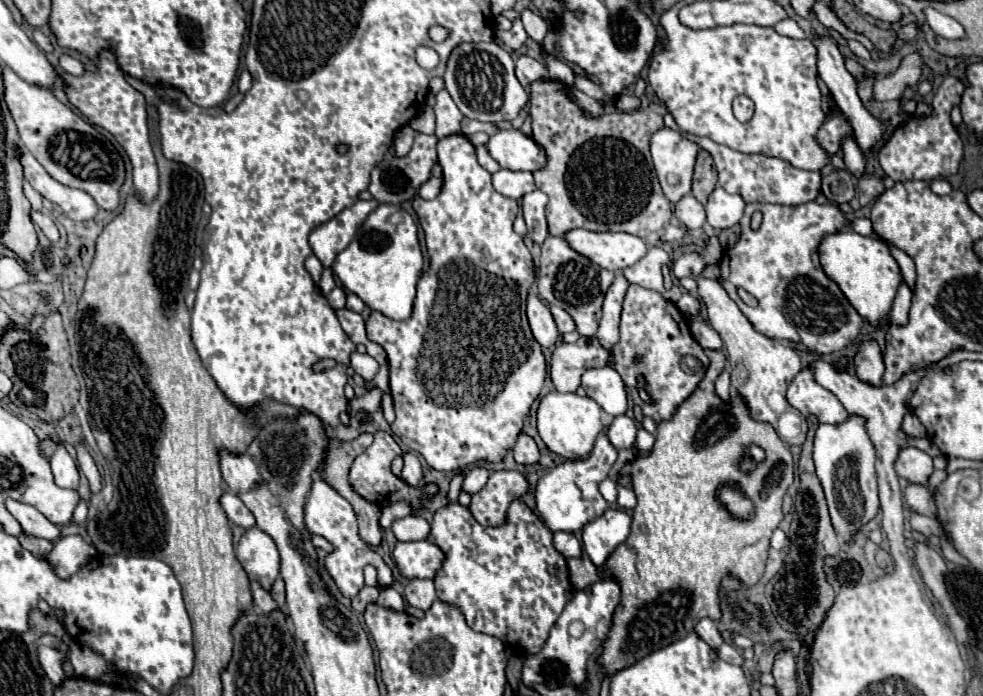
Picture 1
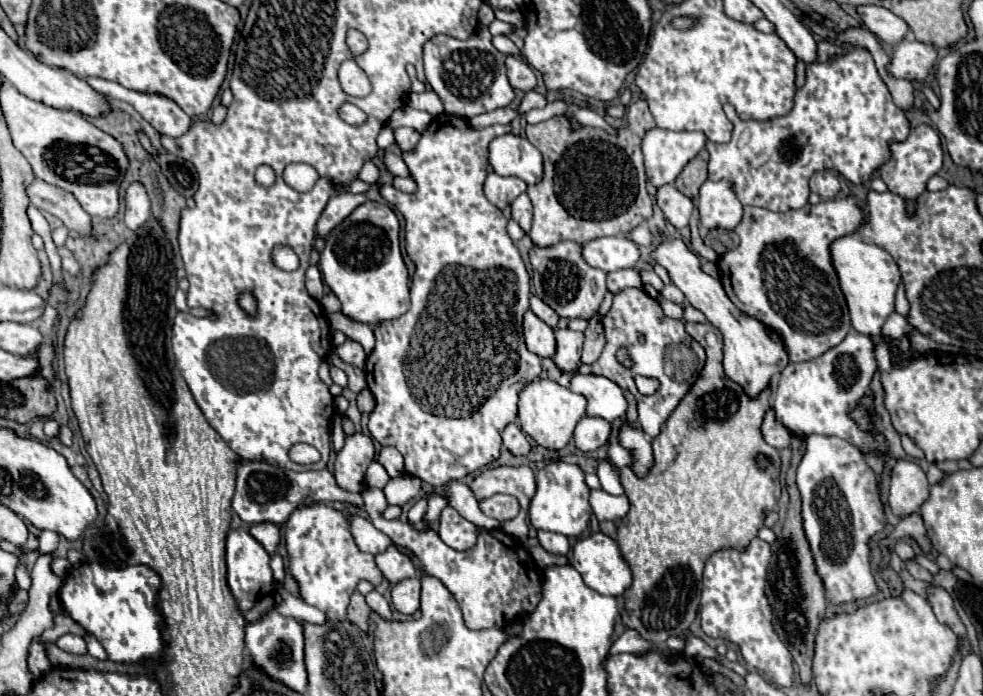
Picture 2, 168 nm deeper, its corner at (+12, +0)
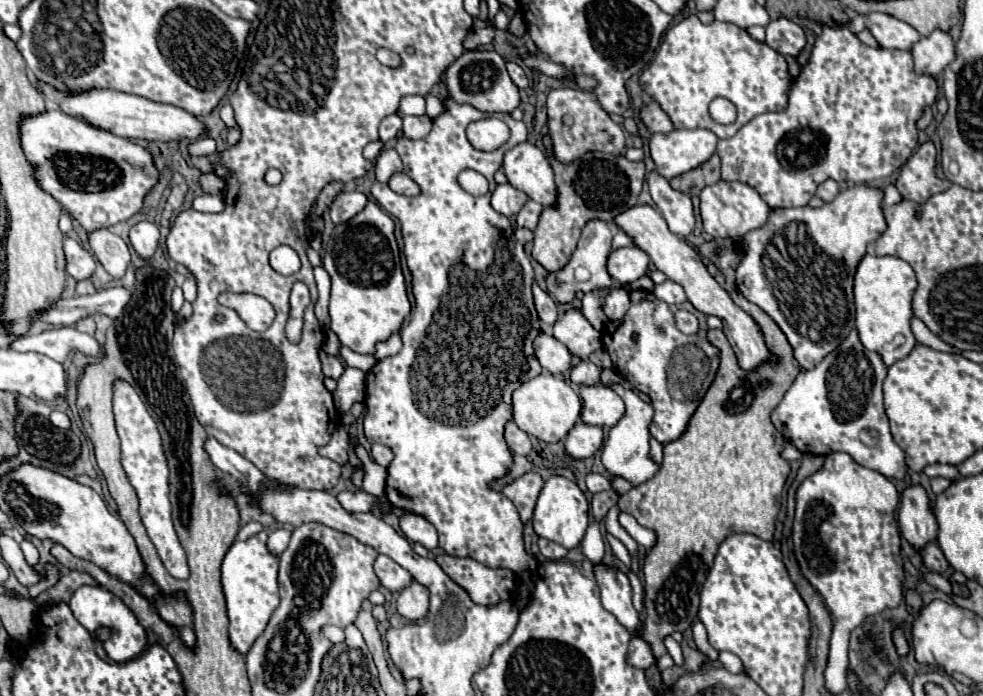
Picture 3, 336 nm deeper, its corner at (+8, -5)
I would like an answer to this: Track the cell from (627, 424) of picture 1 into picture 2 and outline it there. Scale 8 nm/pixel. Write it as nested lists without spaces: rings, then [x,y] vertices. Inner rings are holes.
[[[584,415],[574,429],[574,443],[584,453],[606,445],[608,437],[610,437],[610,423],[600,421],[600,417]]]

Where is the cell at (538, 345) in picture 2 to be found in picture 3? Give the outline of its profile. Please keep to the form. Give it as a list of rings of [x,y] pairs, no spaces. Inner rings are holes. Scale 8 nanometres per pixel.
[[[548,328],[536,336],[534,354],[536,354],[538,362],[542,364],[542,368],[546,368],[552,374],[562,374],[562,372],[570,370],[570,366],[572,366],[572,354],[568,352],[568,348],[562,342],[558,342],[552,336],[552,332]]]

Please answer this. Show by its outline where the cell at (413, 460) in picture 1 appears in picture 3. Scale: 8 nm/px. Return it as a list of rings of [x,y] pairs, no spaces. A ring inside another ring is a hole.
[[[374,444],[372,446],[372,458],[376,464],[388,468],[392,462],[392,450],[388,450],[388,446],[384,446],[384,444]]]

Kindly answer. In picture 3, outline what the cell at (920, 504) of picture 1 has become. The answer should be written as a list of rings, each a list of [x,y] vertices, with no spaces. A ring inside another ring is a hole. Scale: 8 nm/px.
[[[928,542],[928,546],[924,546],[924,550],[920,550],[922,562],[926,568],[944,574],[948,570],[948,560],[944,558],[942,550],[936,546],[936,542]]]

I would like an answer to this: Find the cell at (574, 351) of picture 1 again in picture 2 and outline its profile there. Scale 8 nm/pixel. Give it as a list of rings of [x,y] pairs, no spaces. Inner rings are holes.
[[[568,327],[554,329],[556,335],[556,355],[554,355],[554,363],[564,369],[566,373],[574,373],[578,371],[580,365],[580,353],[582,353],[582,343],[584,343],[584,333],[580,331],[572,331]]]

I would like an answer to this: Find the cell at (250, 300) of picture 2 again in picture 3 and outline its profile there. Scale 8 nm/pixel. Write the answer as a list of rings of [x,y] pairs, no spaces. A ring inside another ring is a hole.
[[[224,292],[220,304],[236,310],[246,325],[256,331],[266,330],[275,318],[273,306],[263,297],[250,293]]]

